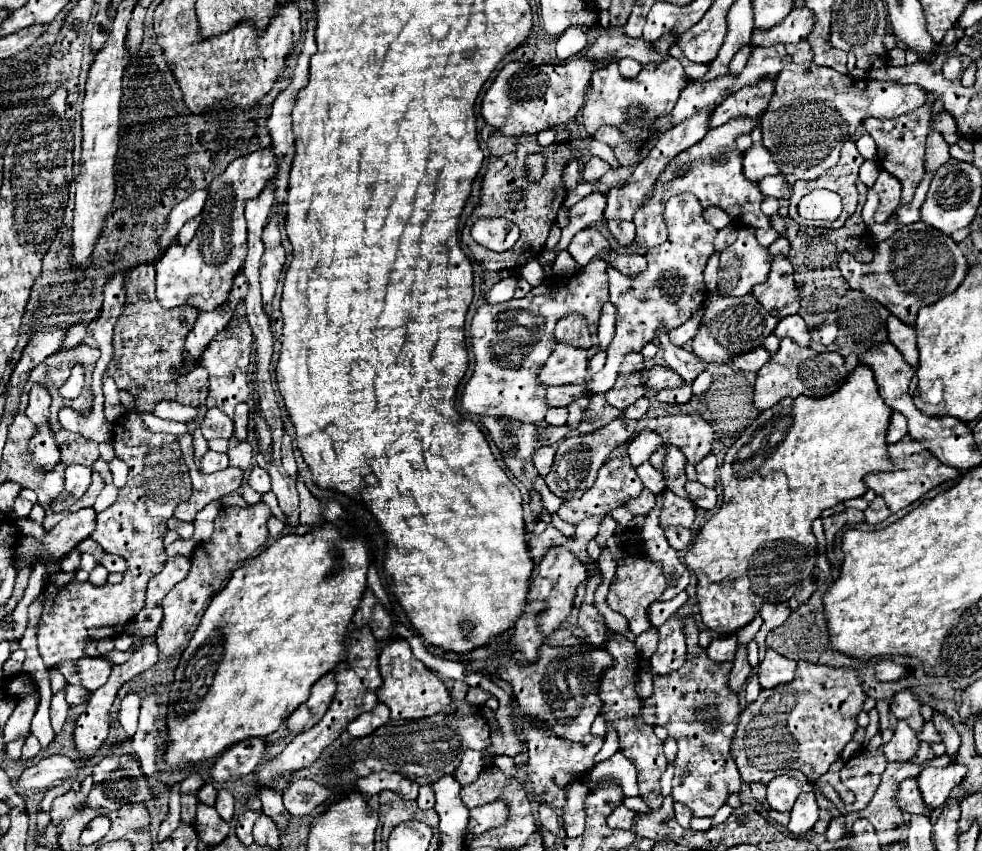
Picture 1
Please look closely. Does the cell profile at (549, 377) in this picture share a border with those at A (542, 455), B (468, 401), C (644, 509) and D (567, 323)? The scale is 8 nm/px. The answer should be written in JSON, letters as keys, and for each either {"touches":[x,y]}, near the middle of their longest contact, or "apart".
{"A":"apart","B":{"touches":[542,367]},"C":"apart","D":{"touches":[572,346]}}

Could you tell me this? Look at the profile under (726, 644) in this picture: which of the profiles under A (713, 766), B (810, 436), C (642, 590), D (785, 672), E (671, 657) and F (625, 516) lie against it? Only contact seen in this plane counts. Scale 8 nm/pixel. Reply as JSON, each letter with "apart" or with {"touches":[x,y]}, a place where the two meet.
{"A":{"touches":[709,658]},"B":{"touches":[725,635]},"C":"apart","D":"apart","E":"apart","F":"apart"}

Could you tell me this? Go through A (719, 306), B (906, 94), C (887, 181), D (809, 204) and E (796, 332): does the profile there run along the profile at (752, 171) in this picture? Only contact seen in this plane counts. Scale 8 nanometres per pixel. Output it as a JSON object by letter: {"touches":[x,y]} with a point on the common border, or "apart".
{"A":"apart","B":{"touches":[772,156]},"C":"apart","D":"apart","E":"apart"}

